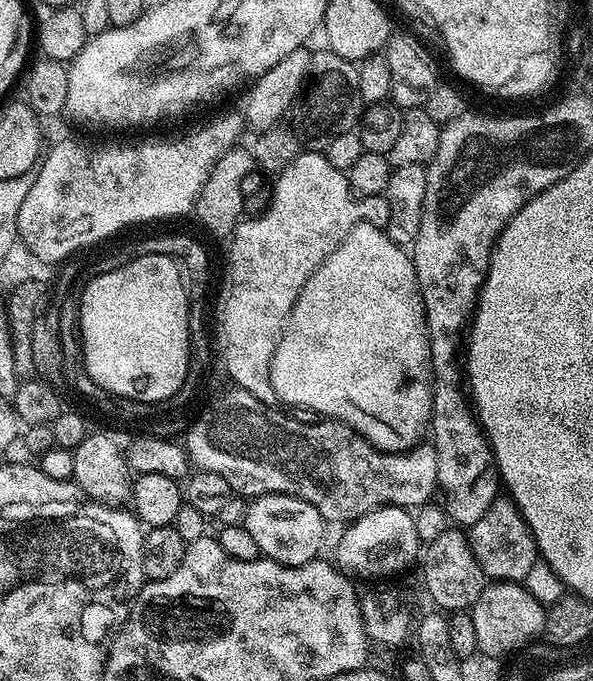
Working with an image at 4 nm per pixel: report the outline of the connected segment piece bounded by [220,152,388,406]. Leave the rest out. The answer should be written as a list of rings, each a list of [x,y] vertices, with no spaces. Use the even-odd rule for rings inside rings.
[[[307,152],[287,161],[275,180],[276,189],[272,192],[268,212],[262,213],[257,220],[241,219],[232,231],[228,269],[222,272],[225,288],[220,305],[220,338],[225,354],[221,362],[228,361],[228,369],[240,380],[242,389],[254,394],[258,402],[269,406],[277,403],[274,386],[270,382],[272,355],[284,337],[288,315],[292,312],[302,286],[306,286],[314,270],[318,270],[318,266],[322,266],[322,262],[334,254],[334,250],[338,250],[346,234],[350,234],[356,224],[367,222],[384,226],[388,223],[387,200],[383,196],[371,196],[365,200],[353,196],[348,189],[347,175],[334,170],[334,166],[330,166],[328,159],[320,152]]]

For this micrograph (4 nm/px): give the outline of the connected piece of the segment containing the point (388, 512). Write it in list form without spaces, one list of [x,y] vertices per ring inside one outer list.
[[[389,506],[376,508],[352,521],[343,529],[344,537],[336,548],[335,567],[349,578],[365,576],[368,580],[376,580],[379,576],[396,576],[406,571],[418,560],[418,541],[412,518],[411,511]]]

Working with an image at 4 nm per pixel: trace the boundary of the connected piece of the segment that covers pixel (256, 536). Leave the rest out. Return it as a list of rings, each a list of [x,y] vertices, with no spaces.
[[[271,492],[255,497],[247,505],[242,517],[242,528],[248,531],[249,538],[260,547],[261,557],[293,568],[308,564],[321,555],[326,521],[314,506],[310,506],[310,502],[300,500],[297,496]]]

